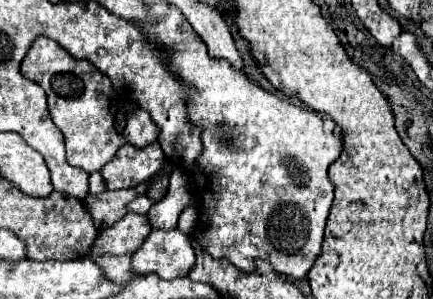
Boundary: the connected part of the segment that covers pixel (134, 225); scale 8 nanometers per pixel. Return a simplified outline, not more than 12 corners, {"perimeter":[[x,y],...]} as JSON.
{"perimeter":[[126,213],[98,231],[88,257],[134,253],[152,225]]}

